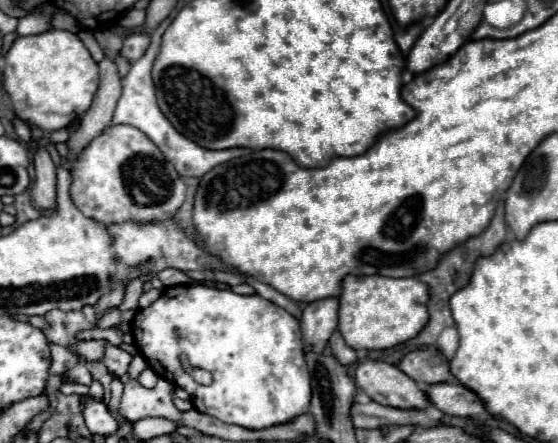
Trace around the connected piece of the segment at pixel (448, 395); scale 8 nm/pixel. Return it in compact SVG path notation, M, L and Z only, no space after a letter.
M437 383L423 389L431 405L447 415L475 417L485 411L481 399L473 391L465 389L461 383Z

